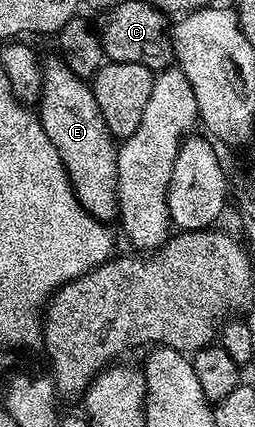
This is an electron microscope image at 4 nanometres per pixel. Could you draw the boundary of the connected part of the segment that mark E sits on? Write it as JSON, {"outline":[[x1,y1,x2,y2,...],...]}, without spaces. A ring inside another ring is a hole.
{"outline":[[59,57,48,60,45,58,42,66,43,83,38,100,42,129,46,129,50,145,54,145,54,149,58,149,58,157,62,157,62,165,66,169,78,202,95,219,115,220,120,209,117,140,109,133,106,121,102,117,102,109,98,109,98,101,85,80,70,73,64,60]]}

